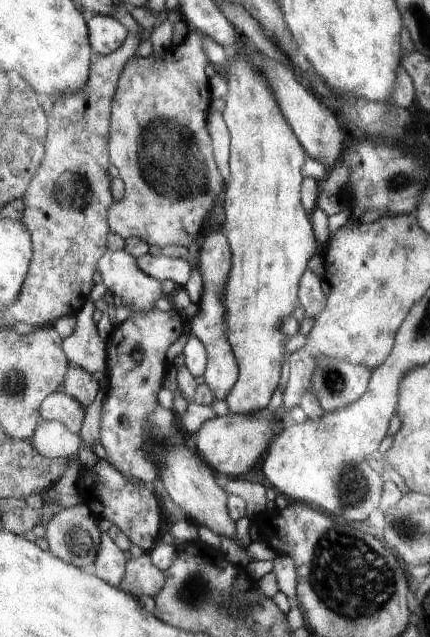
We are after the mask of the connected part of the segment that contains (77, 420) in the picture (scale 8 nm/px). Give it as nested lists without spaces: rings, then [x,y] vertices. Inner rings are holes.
[[[53,392],[48,395],[40,405],[40,419],[43,421],[57,420],[62,422],[67,429],[78,434],[82,427],[83,409],[75,398],[69,397],[65,393]]]

